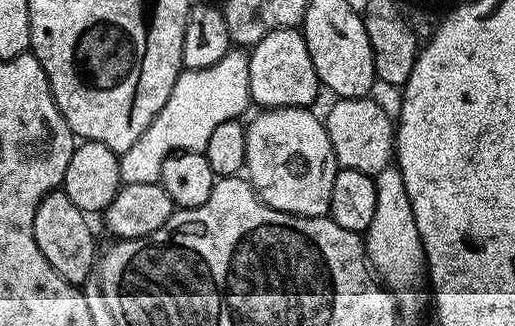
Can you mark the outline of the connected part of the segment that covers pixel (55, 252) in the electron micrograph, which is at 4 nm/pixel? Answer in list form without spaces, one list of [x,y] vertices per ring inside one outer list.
[[[59,188],[40,200],[34,221],[36,248],[44,252],[44,260],[48,260],[64,280],[76,287],[91,281],[100,258],[100,249],[94,243],[94,230],[86,218],[89,218],[87,211],[76,208],[76,204],[68,200],[65,189]]]

